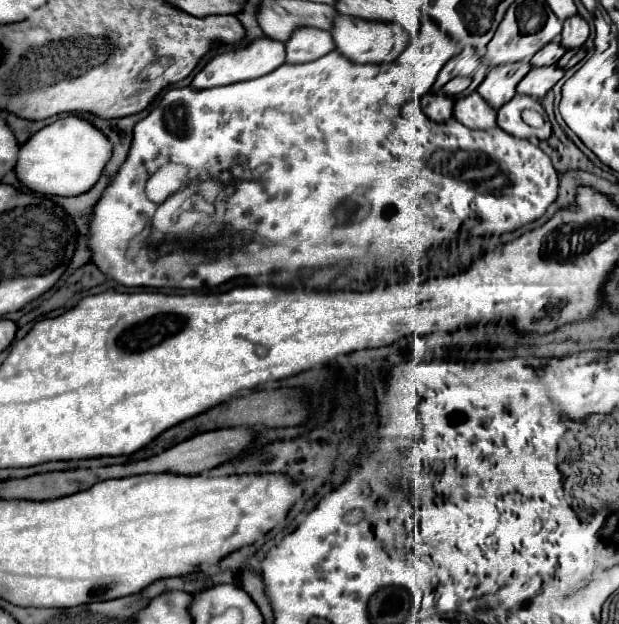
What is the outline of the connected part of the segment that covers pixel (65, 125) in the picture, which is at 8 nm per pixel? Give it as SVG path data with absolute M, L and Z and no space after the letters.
M69 115L37 131L19 151L17 177L19 181L37 193L47 195L81 195L89 191L101 177L105 165L113 153L113 143L87 119Z

